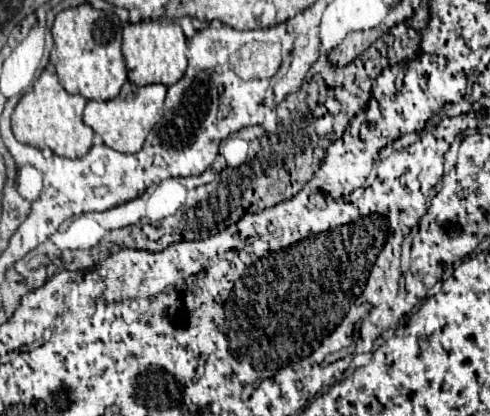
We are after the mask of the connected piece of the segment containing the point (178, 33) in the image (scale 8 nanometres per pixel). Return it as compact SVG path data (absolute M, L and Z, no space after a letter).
M140 21L136 25L124 27L124 39L122 39L122 55L128 69L128 81L132 85L144 87L144 85L174 85L178 83L186 73L186 51L188 51L188 39L184 37L178 23L172 21Z

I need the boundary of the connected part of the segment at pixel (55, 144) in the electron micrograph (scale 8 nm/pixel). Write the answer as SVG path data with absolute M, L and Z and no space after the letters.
M44 71L40 79L34 83L32 91L22 95L14 113L12 113L12 133L20 143L32 145L36 149L52 149L52 153L68 159L84 157L94 139L94 131L84 125L82 111L86 107L86 99L82 95L70 95L58 83L58 77L50 71Z

